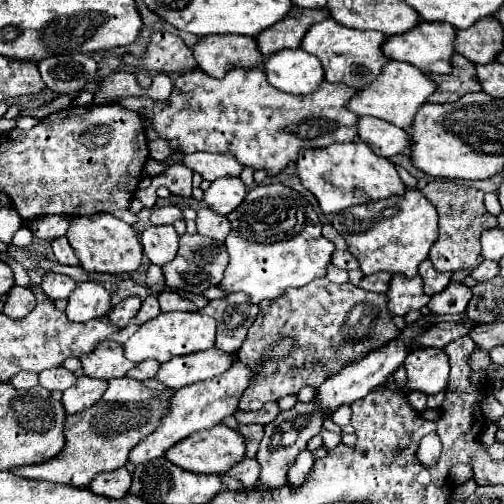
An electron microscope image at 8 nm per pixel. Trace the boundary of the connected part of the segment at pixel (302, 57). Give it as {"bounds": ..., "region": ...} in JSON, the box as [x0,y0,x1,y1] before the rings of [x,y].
{"bounds":[265,50,325,94],"region":[[[281,50],[265,60],[269,84],[289,94],[313,94],[325,80],[325,70],[317,56],[305,50]]]}

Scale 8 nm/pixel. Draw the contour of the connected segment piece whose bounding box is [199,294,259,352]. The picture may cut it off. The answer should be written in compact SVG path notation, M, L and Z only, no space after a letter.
M229 294L225 298L211 300L199 312L217 320L215 346L223 352L235 352L241 348L247 328L255 322L259 308L251 304L245 294Z

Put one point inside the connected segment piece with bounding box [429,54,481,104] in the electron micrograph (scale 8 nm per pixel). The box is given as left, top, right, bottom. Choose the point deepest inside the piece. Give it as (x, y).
(463, 79)

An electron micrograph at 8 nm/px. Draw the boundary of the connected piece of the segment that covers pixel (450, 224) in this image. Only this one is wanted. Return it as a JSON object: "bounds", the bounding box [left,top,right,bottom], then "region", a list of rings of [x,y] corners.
{"bounds":[423,180,497,272],"region":[[[433,180],[425,184],[423,192],[431,200],[431,204],[439,212],[439,238],[431,246],[429,260],[439,272],[457,272],[463,268],[477,266],[477,258],[481,252],[479,238],[483,230],[497,226],[497,216],[489,214],[483,204],[483,192],[465,184],[459,184],[457,180]]]}

